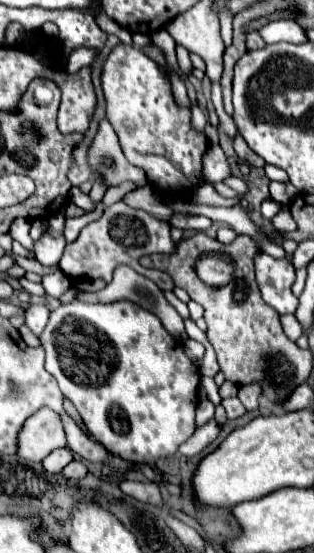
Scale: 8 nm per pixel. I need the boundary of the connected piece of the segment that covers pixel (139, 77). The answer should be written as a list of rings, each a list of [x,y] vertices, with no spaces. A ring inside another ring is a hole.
[[[117,45],[105,61],[101,81],[103,81],[105,99],[107,99],[107,119],[119,137],[121,149],[133,165],[139,165],[141,169],[145,169],[149,183],[153,183],[159,191],[163,189],[167,193],[179,193],[179,195],[187,193],[191,187],[203,183],[201,155],[207,149],[207,137],[191,127],[191,111],[175,105],[173,93],[171,93],[171,83],[157,69],[155,61],[149,59],[141,49]]]

